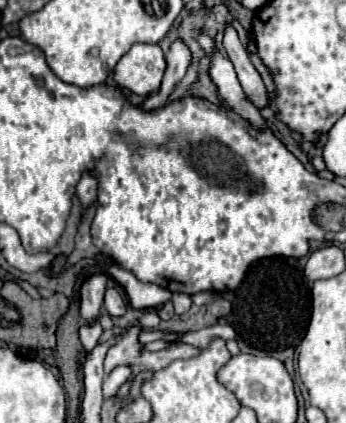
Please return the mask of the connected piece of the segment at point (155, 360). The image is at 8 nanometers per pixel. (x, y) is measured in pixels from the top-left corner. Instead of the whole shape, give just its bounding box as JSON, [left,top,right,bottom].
[104,326,198,376]

